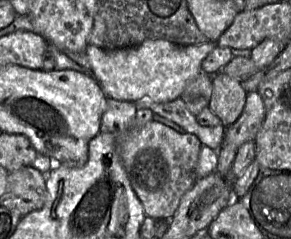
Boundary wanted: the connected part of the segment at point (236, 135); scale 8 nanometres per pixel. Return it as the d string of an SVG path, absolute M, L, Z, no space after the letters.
M258 91L247 93L244 109L240 117L229 125L222 144L232 144L239 148L248 141L255 141L265 119L266 109Z

